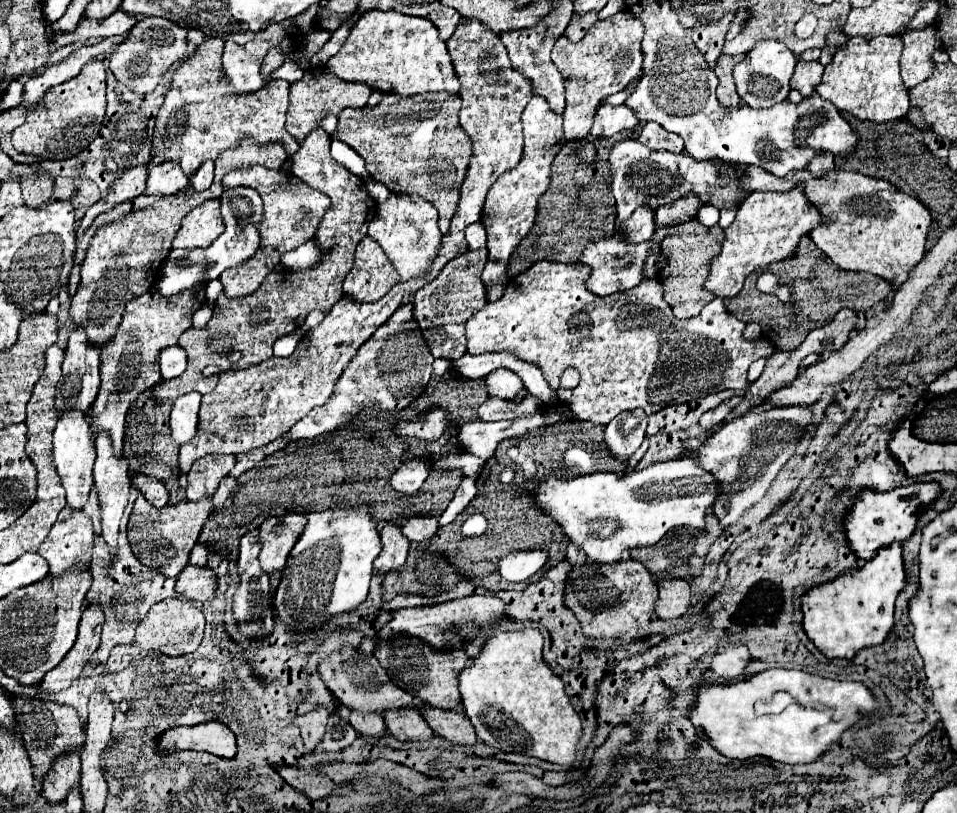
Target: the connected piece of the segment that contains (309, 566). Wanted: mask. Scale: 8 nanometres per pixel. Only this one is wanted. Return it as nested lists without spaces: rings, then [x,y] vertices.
[[[339,503],[333,509],[309,513],[307,519],[305,533],[289,555],[273,601],[279,619],[295,629],[309,629],[341,611],[361,605],[369,593],[373,561],[381,551],[377,521],[365,503]]]

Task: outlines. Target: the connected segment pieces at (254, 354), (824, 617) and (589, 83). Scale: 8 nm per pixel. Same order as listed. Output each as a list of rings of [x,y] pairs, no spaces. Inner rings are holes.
[[[313,129],[301,143],[299,151],[291,157],[291,173],[305,181],[309,187],[323,191],[331,199],[331,205],[323,219],[319,221],[313,237],[321,247],[323,259],[309,269],[271,271],[259,285],[259,289],[253,291],[253,295],[237,299],[219,295],[209,323],[203,329],[187,329],[179,337],[179,347],[185,349],[189,365],[181,377],[155,385],[153,395],[157,397],[157,403],[173,403],[177,397],[191,391],[205,395],[215,389],[219,373],[229,369],[245,369],[249,365],[267,361],[273,353],[273,343],[279,337],[289,335],[291,331],[301,327],[309,311],[313,309],[329,311],[343,297],[341,285],[353,267],[351,263],[355,247],[367,235],[367,225],[375,213],[375,201],[369,197],[365,189],[365,181],[349,173],[331,157],[329,145],[331,137],[323,129]],[[233,351],[241,353],[241,359],[237,363],[229,361],[229,355]],[[207,367],[211,367],[213,373],[207,375],[205,373]]]
[[[899,543],[881,547],[863,567],[847,569],[833,581],[817,585],[803,595],[803,629],[827,659],[853,659],[859,649],[881,645],[887,639],[893,627],[895,599],[905,585],[901,551]]]
[[[619,11],[603,21],[597,21],[579,43],[571,43],[565,35],[557,39],[553,47],[553,63],[559,67],[565,81],[567,107],[563,113],[563,127],[567,141],[585,139],[601,101],[607,95],[625,89],[641,75],[641,37],[643,25],[639,25],[639,21],[633,21],[629,13]]]

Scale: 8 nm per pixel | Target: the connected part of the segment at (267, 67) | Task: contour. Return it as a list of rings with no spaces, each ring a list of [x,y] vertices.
[[[271,49],[267,55],[265,55],[265,61],[261,65],[261,75],[263,77],[269,77],[279,65],[285,63],[285,53],[281,53],[279,49]]]

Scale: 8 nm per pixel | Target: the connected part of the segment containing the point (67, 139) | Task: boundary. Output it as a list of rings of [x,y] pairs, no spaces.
[[[99,59],[89,61],[75,79],[69,79],[67,83],[61,83],[61,85],[53,87],[45,95],[45,101],[41,101],[41,105],[37,105],[37,109],[33,109],[29,113],[29,117],[25,119],[25,123],[13,131],[13,145],[15,145],[15,149],[19,153],[37,155],[41,159],[51,159],[51,161],[69,159],[75,153],[83,151],[97,137],[99,127],[101,127],[101,121],[105,117],[105,105],[107,105],[105,85],[107,85],[107,73],[105,73],[103,61],[99,61]]]

